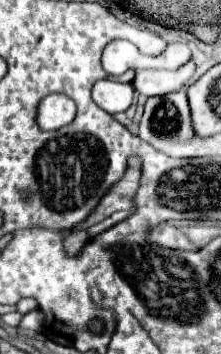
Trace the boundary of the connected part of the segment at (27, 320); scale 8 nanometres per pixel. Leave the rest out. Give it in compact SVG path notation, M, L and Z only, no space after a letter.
M39 309L23 315L21 323L19 323L21 331L43 331L43 313Z

